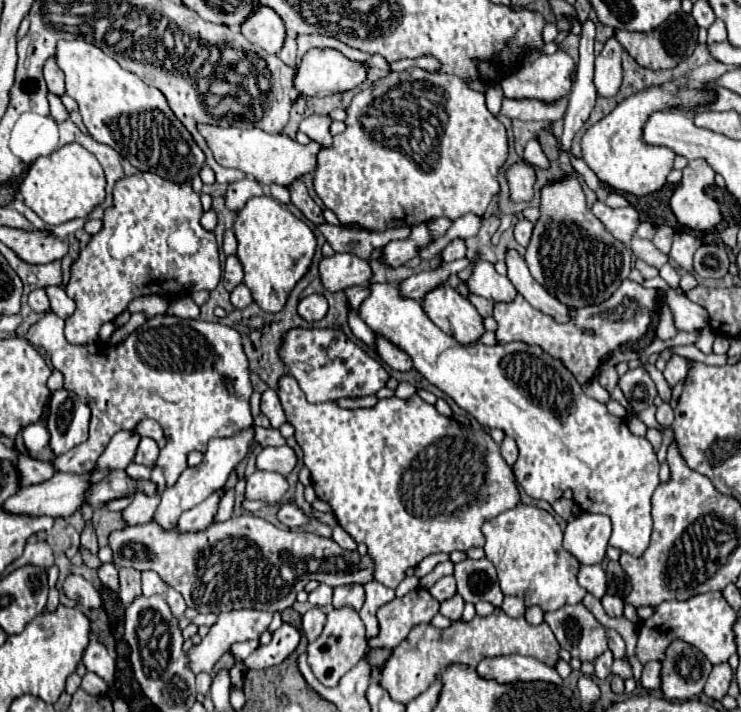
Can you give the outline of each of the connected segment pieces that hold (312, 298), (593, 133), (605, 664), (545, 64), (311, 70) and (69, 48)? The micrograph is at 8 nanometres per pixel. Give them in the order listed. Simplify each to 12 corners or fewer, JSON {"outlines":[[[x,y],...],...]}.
{"outlines":[[[322,294],[300,300],[298,314],[306,322],[322,320],[328,302]],[[714,84],[646,86],[582,138],[600,182],[646,196],[676,152],[646,144],[650,114],[716,102]],[[606,650],[596,658],[596,676],[600,680],[610,674],[612,652]],[[538,56],[502,82],[506,98],[556,102],[570,94],[576,62]],[[312,48],[294,86],[332,96],[362,84],[366,64]],[[84,40],[56,62],[90,136],[176,182],[206,156],[166,96]]]}

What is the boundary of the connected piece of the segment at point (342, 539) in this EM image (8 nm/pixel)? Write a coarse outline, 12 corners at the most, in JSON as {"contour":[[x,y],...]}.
{"contour":[[334,528],[332,536],[346,550],[354,550],[356,542],[352,536],[340,528]]}

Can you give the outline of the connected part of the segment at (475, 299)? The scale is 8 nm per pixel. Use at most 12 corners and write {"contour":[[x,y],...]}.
{"contour":[[474,296],[468,300],[476,306],[482,318],[492,316],[492,304],[488,300]]}

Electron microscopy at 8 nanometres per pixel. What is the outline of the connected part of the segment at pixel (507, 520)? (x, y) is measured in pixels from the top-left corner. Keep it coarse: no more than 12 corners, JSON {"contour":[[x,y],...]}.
{"contour":[[542,508],[482,526],[506,596],[544,612],[578,604],[580,562]]}

